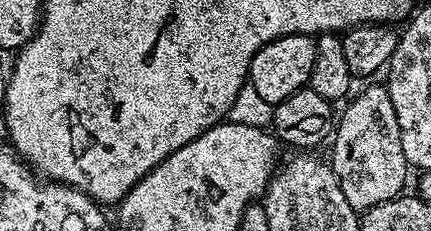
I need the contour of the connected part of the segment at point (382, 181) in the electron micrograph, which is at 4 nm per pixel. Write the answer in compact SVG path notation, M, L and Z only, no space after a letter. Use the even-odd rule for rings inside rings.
M385 85L366 86L356 94L345 103L346 111L343 114L341 111L337 119L328 164L334 170L336 180L340 180L344 200L361 212L372 208L372 204L384 204L384 200L392 200L403 193L407 189L408 167L404 147L400 145L396 108L392 108L392 96Z

